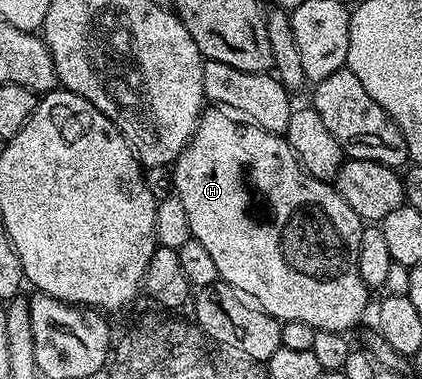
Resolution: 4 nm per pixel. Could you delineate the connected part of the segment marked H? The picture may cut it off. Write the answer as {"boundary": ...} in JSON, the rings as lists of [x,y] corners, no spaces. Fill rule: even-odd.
{"boundary":[[[223,109],[204,110],[199,117],[199,124],[195,127],[193,137],[187,142],[185,149],[177,156],[173,164],[173,191],[178,195],[181,205],[185,205],[191,238],[201,241],[201,245],[205,245],[205,249],[213,256],[222,282],[236,287],[242,295],[246,295],[248,299],[270,313],[274,319],[283,323],[305,321],[305,325],[313,325],[316,331],[342,331],[344,333],[350,332],[350,327],[358,325],[359,318],[362,317],[363,310],[367,307],[367,295],[369,295],[369,289],[365,281],[361,281],[361,273],[357,269],[357,253],[361,245],[364,220],[360,219],[357,213],[353,213],[349,205],[345,205],[345,201],[330,182],[313,177],[299,164],[299,159],[283,135],[275,135],[271,131],[256,127],[250,121],[237,121],[234,114]]]}

